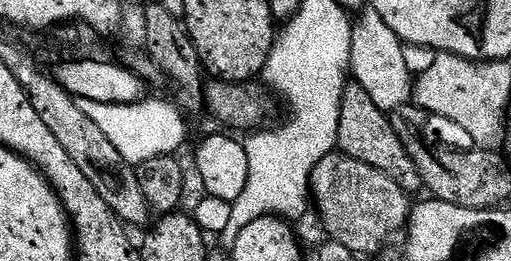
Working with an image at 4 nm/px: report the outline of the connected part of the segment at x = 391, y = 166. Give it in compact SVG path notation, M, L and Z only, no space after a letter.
M348 82L341 94L338 151L357 162L365 162L365 166L373 166L373 170L381 170L381 174L393 178L393 182L397 182L405 193L414 194L423 188L419 167L413 158L409 158L409 150L405 150L401 138L393 130L391 116L382 112L373 103L373 98L369 98L369 94L354 82Z

